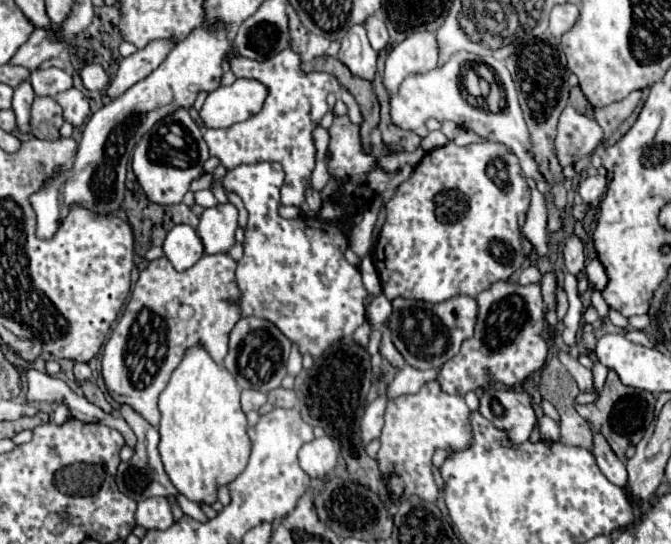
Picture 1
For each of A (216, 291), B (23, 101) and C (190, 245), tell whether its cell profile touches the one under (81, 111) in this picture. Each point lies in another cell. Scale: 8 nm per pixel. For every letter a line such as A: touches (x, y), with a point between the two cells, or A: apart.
A: apart
B: apart
C: apart

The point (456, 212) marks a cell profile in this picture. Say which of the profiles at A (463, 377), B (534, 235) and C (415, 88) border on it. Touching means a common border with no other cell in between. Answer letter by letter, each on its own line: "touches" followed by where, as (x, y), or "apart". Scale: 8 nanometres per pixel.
A: touches (493, 284)
B: touches (522, 235)
C: touches (512, 152)

